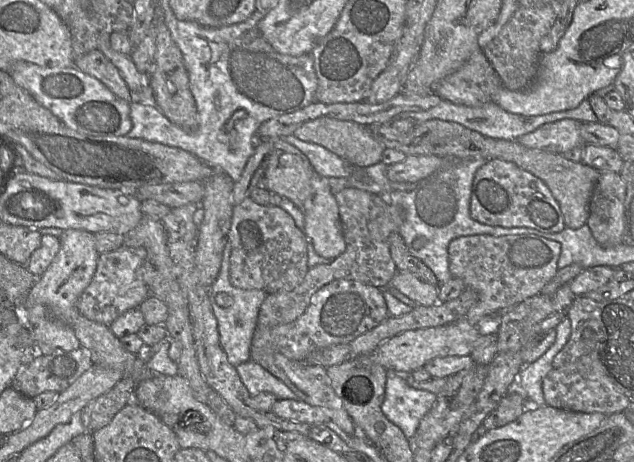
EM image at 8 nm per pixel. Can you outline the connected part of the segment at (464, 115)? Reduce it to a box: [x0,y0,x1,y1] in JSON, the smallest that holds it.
[394,100,598,141]

